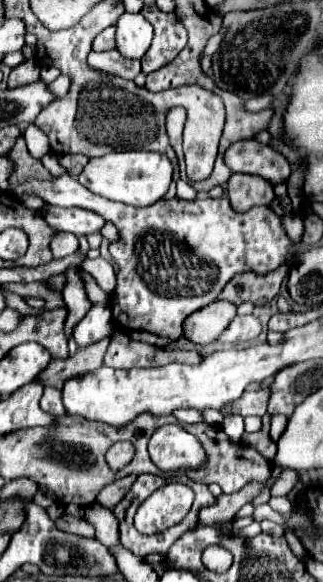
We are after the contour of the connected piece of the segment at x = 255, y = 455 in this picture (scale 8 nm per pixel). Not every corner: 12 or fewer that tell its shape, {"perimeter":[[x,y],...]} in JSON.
{"perimeter":[[202,424],[186,432],[206,452],[202,468],[185,471],[201,483],[220,484],[224,494],[252,480],[264,484],[270,460],[222,428]]}

